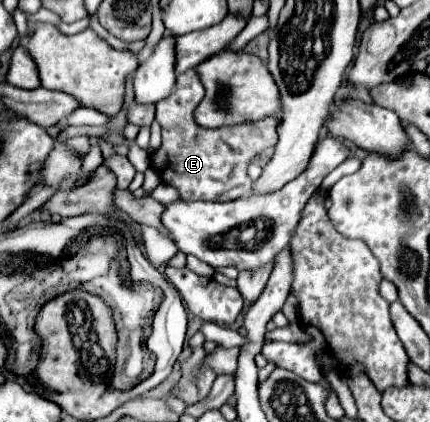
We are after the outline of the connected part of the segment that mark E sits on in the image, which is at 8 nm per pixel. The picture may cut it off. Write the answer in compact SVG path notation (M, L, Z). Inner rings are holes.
M195 69L177 75L173 93L157 103L155 119L163 129L163 143L161 149L151 155L151 167L163 183L179 189L183 201L231 201L231 197L245 197L253 189L247 167L255 155L277 143L277 119L231 129L203 129L195 125L193 111L204 95L205 89Z

